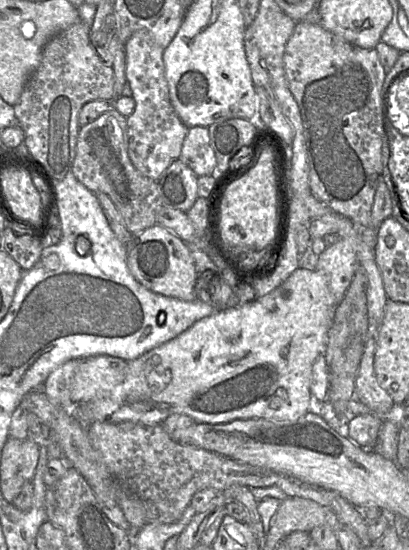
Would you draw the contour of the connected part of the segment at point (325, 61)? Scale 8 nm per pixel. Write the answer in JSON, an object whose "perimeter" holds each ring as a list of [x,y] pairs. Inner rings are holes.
{"perimeter":[[[299,21],[296,23],[294,32],[285,47],[283,62],[288,87],[294,96],[301,113],[309,165],[309,185],[311,193],[319,201],[326,203],[334,212],[350,219],[359,229],[365,229],[369,226],[375,192],[382,179],[382,145],[385,139],[384,106],[387,95],[387,90],[384,93],[384,81],[387,71],[381,64],[376,49],[363,49],[357,47],[340,36],[326,30],[319,24],[307,21]]]}

